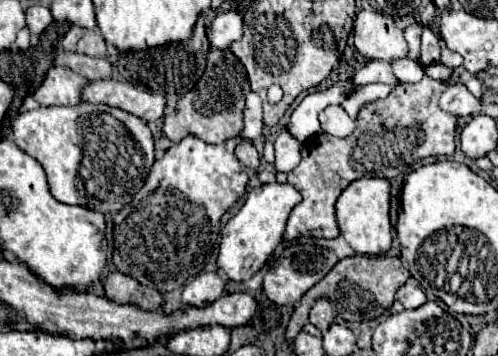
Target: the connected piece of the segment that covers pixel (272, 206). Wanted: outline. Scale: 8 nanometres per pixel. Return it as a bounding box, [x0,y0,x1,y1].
[216,183,302,281]

